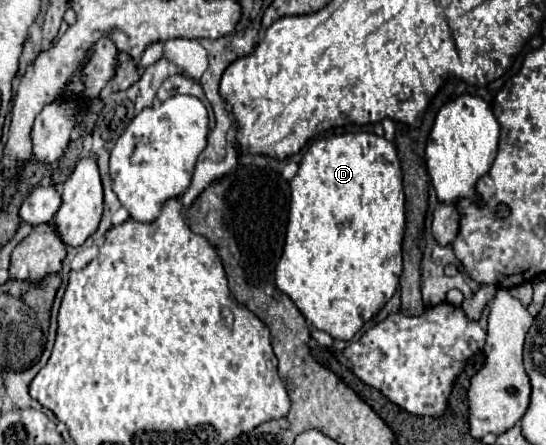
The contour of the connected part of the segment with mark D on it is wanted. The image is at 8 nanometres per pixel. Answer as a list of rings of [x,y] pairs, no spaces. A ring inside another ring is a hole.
[[[340,133],[340,135],[330,135],[316,139],[308,151],[304,153],[300,161],[300,169],[296,177],[290,181],[292,189],[292,201],[290,201],[290,219],[288,219],[288,231],[286,231],[286,243],[284,243],[284,253],[282,259],[276,267],[276,287],[284,291],[296,307],[302,311],[302,315],[308,319],[310,325],[314,325],[320,331],[326,331],[332,335],[332,339],[342,339],[350,341],[366,321],[370,321],[382,307],[384,303],[394,295],[398,287],[398,277],[402,273],[402,242],[405,233],[405,195],[402,191],[402,171],[400,171],[400,161],[394,149],[394,143],[376,135],[376,133]]]

